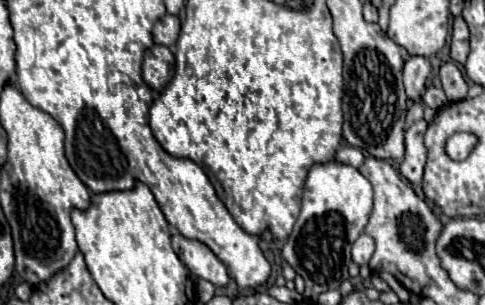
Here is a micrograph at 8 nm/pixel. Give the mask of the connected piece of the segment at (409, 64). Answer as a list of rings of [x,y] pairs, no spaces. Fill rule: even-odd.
[[[410,56],[404,64],[404,86],[412,100],[418,100],[426,88],[426,78],[432,72],[432,64],[426,56]]]

